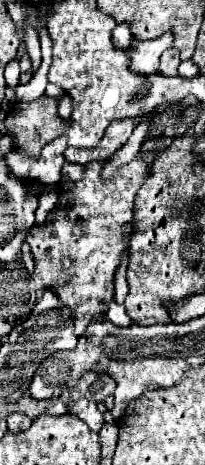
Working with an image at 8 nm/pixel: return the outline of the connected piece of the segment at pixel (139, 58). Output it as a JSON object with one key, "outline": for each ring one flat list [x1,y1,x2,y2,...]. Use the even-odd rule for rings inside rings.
{"outline":[[165,33,153,41,135,41,135,45,131,45,129,53,129,65,131,71,135,71,135,75,151,75,157,73,159,67,159,57,165,49,169,49,173,43,173,33]]}

